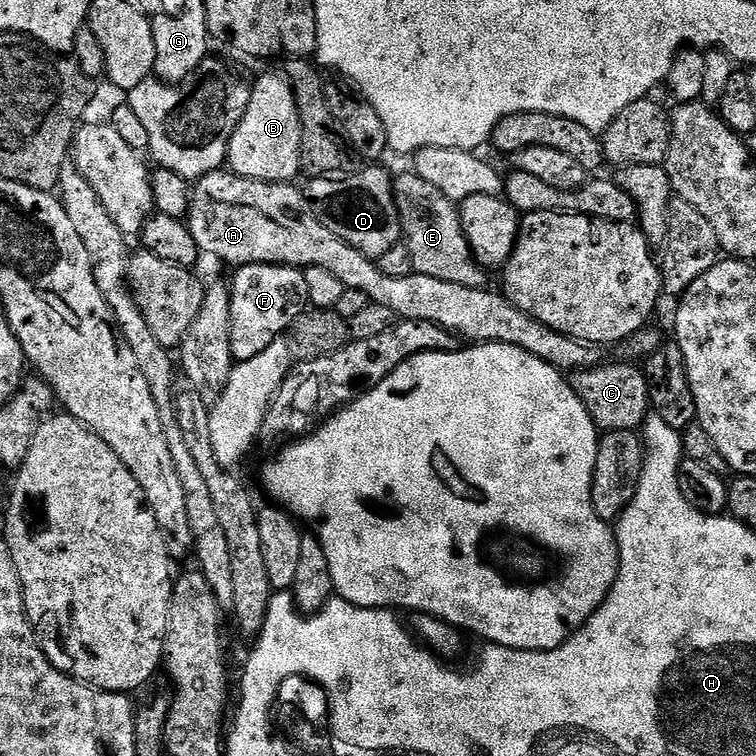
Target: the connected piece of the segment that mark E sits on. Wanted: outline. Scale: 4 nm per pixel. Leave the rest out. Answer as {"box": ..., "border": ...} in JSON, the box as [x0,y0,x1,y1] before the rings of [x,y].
{"box":[392,170,489,288],"border":[[[408,170],[393,179],[392,193],[398,206],[403,243],[407,244],[414,258],[414,272],[442,278],[442,282],[454,282],[454,286],[483,288],[489,283],[489,273],[474,258],[470,242],[466,242],[459,207],[446,198],[442,190],[430,186],[430,182],[417,176],[415,171]]]}

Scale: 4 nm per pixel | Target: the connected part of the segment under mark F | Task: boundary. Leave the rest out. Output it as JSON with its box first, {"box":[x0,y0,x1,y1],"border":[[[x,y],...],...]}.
{"box":[230,264,309,362],"border":[[[242,264],[230,279],[230,346],[232,359],[239,362],[262,354],[270,342],[281,339],[291,329],[292,323],[309,307],[306,294],[306,278],[303,271],[285,264]]]}

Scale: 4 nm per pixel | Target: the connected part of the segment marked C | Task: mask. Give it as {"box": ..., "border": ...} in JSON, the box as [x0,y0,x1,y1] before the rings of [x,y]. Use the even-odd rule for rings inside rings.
{"box":[570,362,650,433],"border":[[[605,362],[595,368],[581,368],[573,371],[570,376],[572,389],[578,394],[582,406],[590,414],[601,433],[614,430],[630,430],[635,432],[643,429],[644,421],[650,415],[648,387],[643,371],[632,362]]]}

